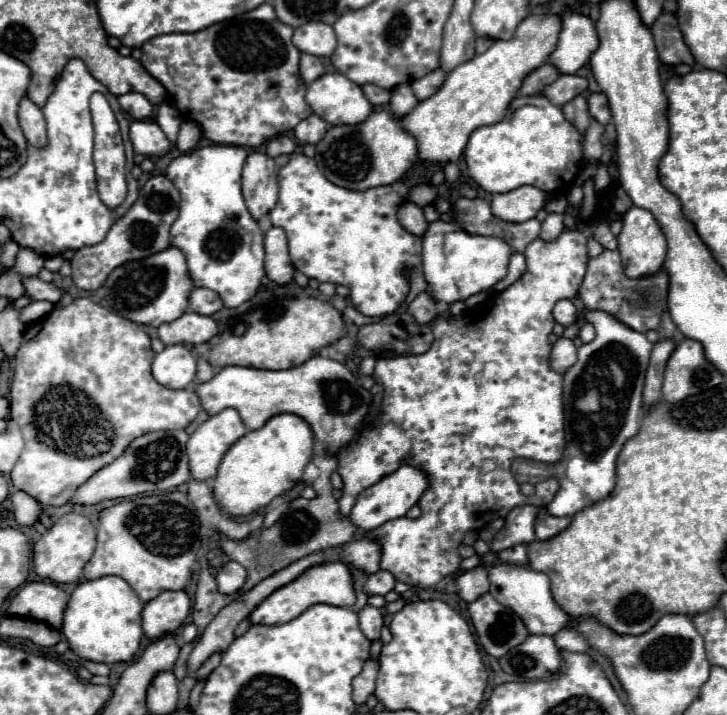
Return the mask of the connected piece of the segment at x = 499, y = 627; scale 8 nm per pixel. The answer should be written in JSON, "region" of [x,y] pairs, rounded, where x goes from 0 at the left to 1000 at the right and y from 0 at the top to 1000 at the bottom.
{"region":[[[673,828],[642,845],[642,850],[659,901],[681,920],[689,920],[728,890],[719,867],[703,850],[689,848]]]}

